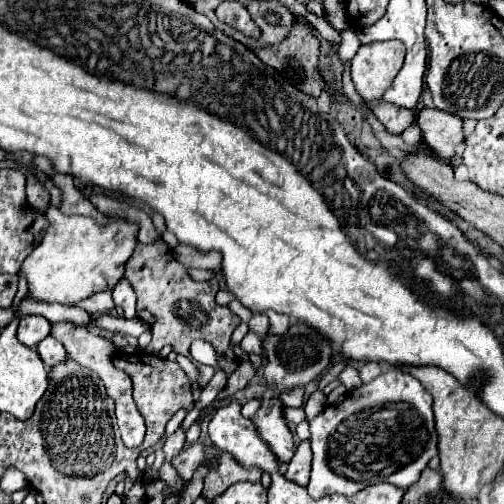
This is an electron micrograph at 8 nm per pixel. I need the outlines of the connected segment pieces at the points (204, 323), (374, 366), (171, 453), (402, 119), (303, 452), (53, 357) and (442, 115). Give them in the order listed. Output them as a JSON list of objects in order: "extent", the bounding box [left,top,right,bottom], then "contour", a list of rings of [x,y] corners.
[{"extent":[123,236,241,374],"contour":[[[161,236],[151,244],[137,242],[131,258],[125,264],[123,278],[129,280],[131,288],[137,294],[137,318],[145,320],[145,324],[149,324],[153,332],[153,340],[145,348],[145,352],[159,354],[159,350],[165,344],[171,344],[175,352],[189,356],[189,346],[193,340],[205,340],[209,344],[215,344],[217,338],[215,352],[219,366],[227,370],[227,374],[231,374],[237,368],[237,360],[233,350],[229,348],[229,340],[241,320],[227,306],[219,306],[215,302],[215,294],[217,294],[215,288],[219,290],[217,278],[211,278],[207,282],[193,280],[181,264],[169,260],[169,246]]]},{"extent":[359,362,382,383],"contour":[[[368,362],[363,364],[363,366],[359,369],[359,373],[362,382],[369,383],[382,373],[382,369],[380,364],[374,362]]]},{"extent":[163,428,185,462],"contour":[[[179,428],[175,434],[171,434],[165,442],[163,442],[163,454],[165,454],[165,462],[171,462],[183,448],[185,444],[185,432]]]},{"extent":[373,100,415,134],"contour":[[[379,100],[373,106],[373,112],[379,118],[379,122],[387,128],[389,134],[401,134],[405,128],[409,128],[415,122],[413,110],[399,108],[399,106],[393,106],[393,104],[383,102],[383,100]]]},{"extent":[285,440,311,486],"contour":[[[301,440],[297,444],[295,456],[289,462],[289,470],[285,472],[285,476],[301,486],[307,486],[309,482],[309,470],[311,470],[311,446],[309,440]]]},{"extent":[37,336,67,368],"contour":[[[47,336],[45,340],[41,340],[41,342],[37,344],[37,352],[39,352],[39,356],[41,356],[41,360],[45,362],[47,368],[57,366],[57,364],[61,364],[61,362],[67,360],[65,348],[63,348],[61,342],[57,342],[53,336]]]},{"extent":[417,108,465,160],"contour":[[[423,108],[417,114],[417,126],[427,146],[445,160],[455,156],[455,148],[465,140],[463,120],[437,108]]]}]

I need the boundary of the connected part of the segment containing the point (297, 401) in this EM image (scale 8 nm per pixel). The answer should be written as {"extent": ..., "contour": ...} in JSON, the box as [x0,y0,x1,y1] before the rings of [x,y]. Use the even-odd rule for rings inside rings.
{"extent":[281,386,305,406],"contour":[[[295,386],[295,388],[291,388],[291,390],[281,394],[281,402],[285,406],[301,406],[303,396],[305,396],[305,386]]]}

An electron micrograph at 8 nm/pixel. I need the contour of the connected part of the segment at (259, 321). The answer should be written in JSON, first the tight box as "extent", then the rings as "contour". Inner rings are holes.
{"extent":[248,313,269,337],"contour":[[[255,313],[248,324],[254,325],[252,326],[253,331],[264,337],[269,327],[269,319],[265,314]]]}

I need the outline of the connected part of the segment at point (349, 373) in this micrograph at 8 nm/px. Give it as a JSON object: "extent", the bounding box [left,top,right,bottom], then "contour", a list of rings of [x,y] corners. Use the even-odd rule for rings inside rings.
{"extent":[337,366,361,392],"contour":[[[347,366],[347,368],[337,376],[337,380],[339,380],[339,382],[343,382],[343,384],[347,386],[347,390],[349,390],[349,392],[361,386],[361,380],[359,380],[359,376],[357,376],[357,370],[355,370],[355,368],[351,368],[351,366]]]}

